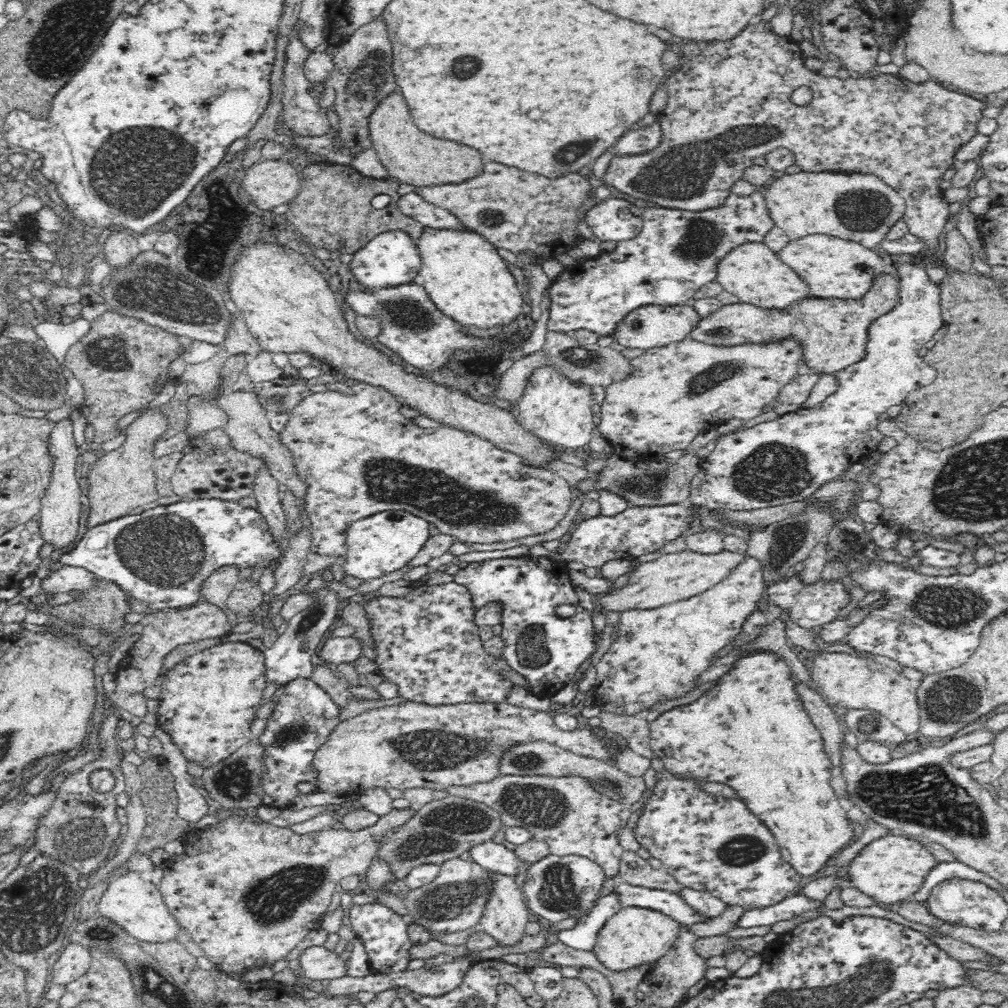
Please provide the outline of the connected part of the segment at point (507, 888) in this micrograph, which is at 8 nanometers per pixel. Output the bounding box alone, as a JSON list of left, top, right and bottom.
[478,875,533,948]

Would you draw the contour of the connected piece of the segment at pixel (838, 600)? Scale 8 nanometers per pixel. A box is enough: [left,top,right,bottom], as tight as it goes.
[766,574,850,629]

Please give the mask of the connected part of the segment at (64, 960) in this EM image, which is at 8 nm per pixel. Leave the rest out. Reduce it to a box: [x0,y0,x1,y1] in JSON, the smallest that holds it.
[51,942,92,986]

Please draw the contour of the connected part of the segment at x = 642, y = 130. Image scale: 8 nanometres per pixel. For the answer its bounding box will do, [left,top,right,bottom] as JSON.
[614,121,663,155]

